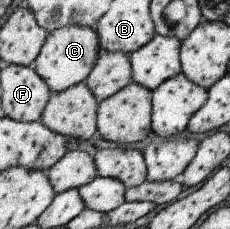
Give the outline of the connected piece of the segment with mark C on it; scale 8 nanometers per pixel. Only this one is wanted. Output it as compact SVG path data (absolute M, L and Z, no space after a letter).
M67 25L48 33L39 57L32 66L52 92L60 93L85 82L97 62L100 49L98 34L94 29Z

